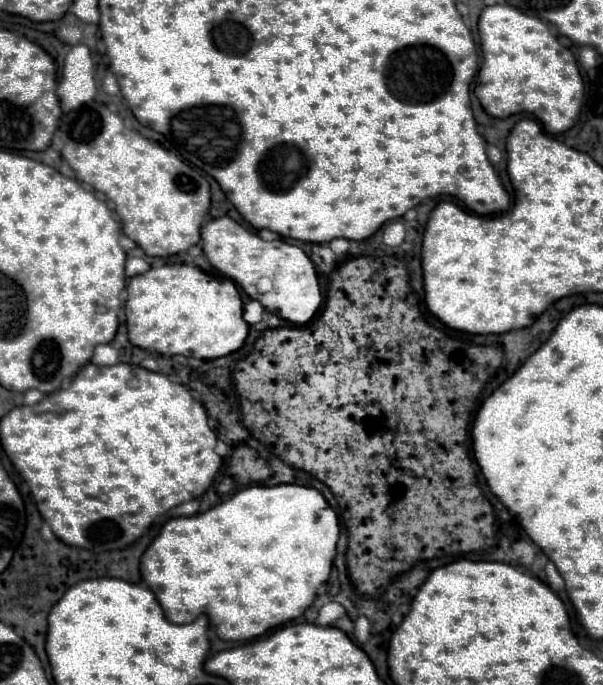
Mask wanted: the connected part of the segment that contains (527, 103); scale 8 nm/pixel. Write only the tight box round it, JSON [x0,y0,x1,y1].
[475,5,583,135]

